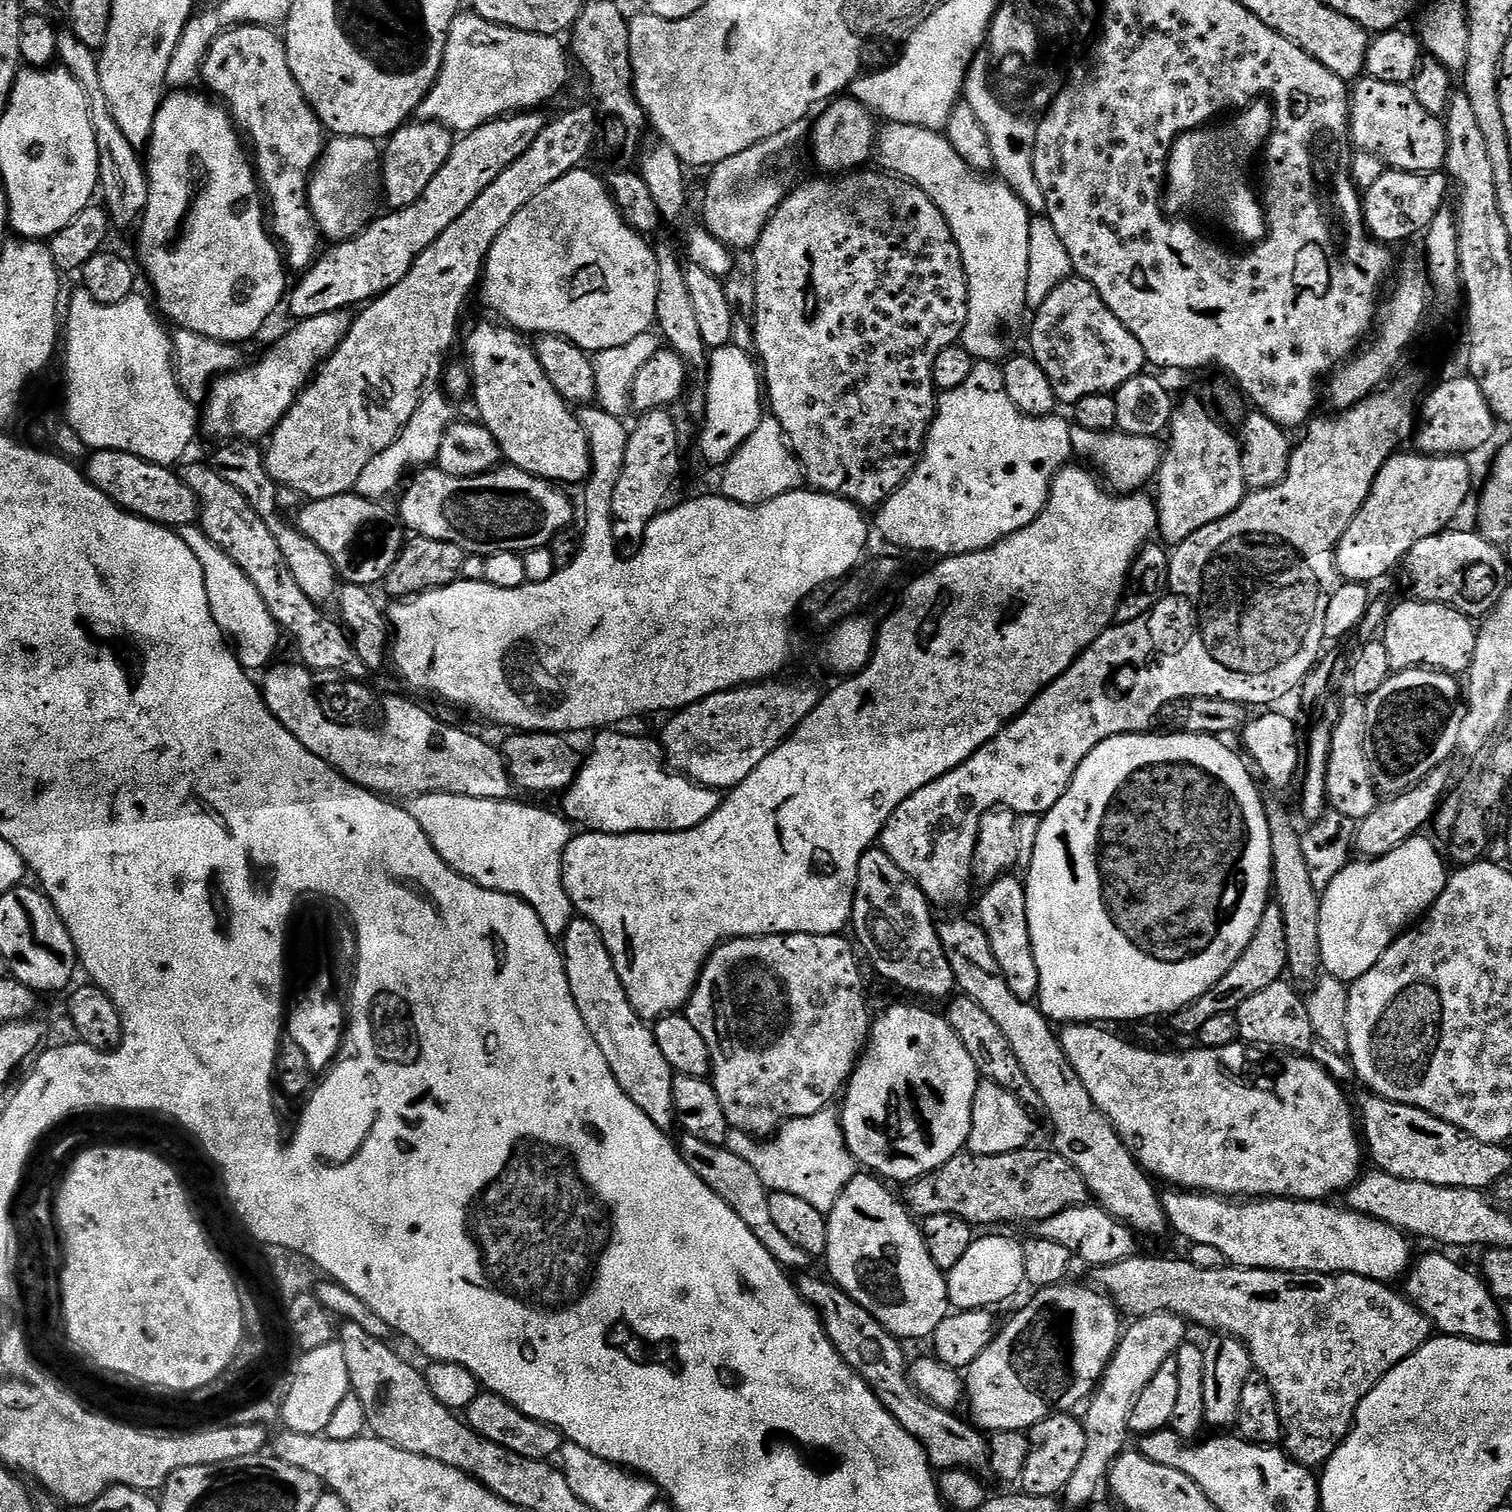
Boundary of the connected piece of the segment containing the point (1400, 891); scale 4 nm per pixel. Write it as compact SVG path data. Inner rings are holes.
M1424 834L1411 836L1409 840L1402 842L1402 846L1390 850L1390 854L1385 856L1360 858L1355 862L1349 862L1320 897L1320 962L1323 971L1345 982L1362 978L1362 974L1373 968L1382 958L1382 954L1386 954L1386 950L1395 942L1397 936L1427 913L1448 885L1449 875L1450 868L1444 865L1439 850L1424 837Z

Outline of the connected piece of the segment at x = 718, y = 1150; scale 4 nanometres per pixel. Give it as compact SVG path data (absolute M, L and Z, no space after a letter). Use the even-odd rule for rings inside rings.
M687 1134L681 1137L681 1140L678 1140L678 1151L686 1166L690 1166L690 1170L694 1170L694 1174L698 1174L698 1178L702 1178L702 1182L710 1186L710 1190L714 1190L714 1194L718 1194L718 1198L722 1198L722 1202L726 1202L726 1206L730 1206L730 1210L734 1210L734 1214L742 1218L742 1222L746 1222L746 1226L750 1226L750 1234L754 1234L754 1238L758 1238L758 1242L762 1242L762 1246L770 1250L770 1254L781 1268L811 1269L808 1267L814 1264L814 1257L806 1254L806 1250L798 1250L798 1246L794 1246L790 1238L785 1238L770 1218L770 1192L762 1182L762 1178L758 1178L754 1166L750 1166L746 1158L731 1152L727 1146L702 1142L702 1138L694 1138Z

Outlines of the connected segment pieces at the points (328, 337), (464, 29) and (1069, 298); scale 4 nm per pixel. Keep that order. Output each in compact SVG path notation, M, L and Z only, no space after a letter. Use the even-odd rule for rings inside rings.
M341 310L301 320L257 364L249 363L225 376L217 376L202 404L203 431L205 428L212 436L249 442L271 437L272 431L292 409L320 365L346 338L353 319L351 311Z
M471 10L461 11L453 18L448 31L440 77L416 108L416 116L421 121L435 122L443 128L451 128L453 133L463 134L491 120L499 120L502 116L539 109L544 106L540 104L554 99L568 84L570 56L565 45L563 48L560 42L554 36L530 34L494 22L486 22L486 18Z
M1071 275L1067 280L1058 284L1057 288L1049 295L1040 308L1035 309L1032 320L1032 350L1030 356L1036 360L1050 380L1053 393L1061 405L1071 406L1077 404L1082 398L1090 394L1112 394L1117 388L1122 387L1130 378L1141 375L1145 371L1146 361L1142 345L1126 326L1102 302L1098 290L1088 280L1081 276Z

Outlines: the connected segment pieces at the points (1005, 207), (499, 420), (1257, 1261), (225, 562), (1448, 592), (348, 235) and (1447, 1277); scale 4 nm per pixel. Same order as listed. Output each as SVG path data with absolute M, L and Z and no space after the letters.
M888 124L881 127L878 132L878 139L874 145L874 156L878 161L880 159L879 167L883 171L893 175L901 176L904 180L908 180L911 184L916 184L923 192L934 202L934 206L938 206L938 210L942 210L942 214L946 218L946 222L950 226L950 230L954 234L954 242L958 242L958 250L962 254L962 266L966 270L966 282L968 283L968 309L966 310L966 326L964 333L960 335L959 343L968 351L973 361L979 362L981 360L990 360L993 362L1000 362L1009 355L1008 348L1004 345L1004 340L1000 337L1000 331L1003 330L1004 324L1011 322L1015 316L1025 314L1027 309L1026 300L1026 280L1029 273L1029 243L1030 243L1030 226L1031 219L1028 207L1023 204L1010 190L1010 186L1006 186L1004 181L999 178L991 178L987 175L973 171L970 166L966 164L955 153L947 137L939 132L931 132L925 128L918 126L910 126L909 124Z
M503 323L480 324L464 340L464 352L468 355L467 367L470 369L470 392L476 405L476 416L500 447L500 455L511 467L521 468L540 480L547 480L557 486L564 484L583 485L592 473L591 447L588 444L586 430L580 425L580 417L562 399L558 390L546 378L542 362L538 362L535 347L527 344L527 339L515 328Z
M1187 1190L1165 1191L1162 1199L1164 1215L1168 1217L1173 1233L1176 1231L1178 1235L1185 1236L1189 1245L1215 1246L1217 1250L1222 1250L1222 1254L1226 1254L1229 1265L1238 1268L1265 1268L1275 1272L1349 1272L1371 1280L1396 1282L1392 1280L1399 1281L1409 1271L1414 1260L1413 1241L1405 1233L1386 1222L1363 1216L1347 1207L1331 1208L1331 1203L1328 1202L1275 1198L1237 1202L1232 1198Z
M187 524L185 528L179 529L178 535L182 542L186 542L186 546L190 546L190 550L194 550L194 558L198 558L202 566L202 574L206 578L206 598L210 598L212 617L234 645L240 665L246 670L267 669L273 663L272 655L280 644L282 629L270 610L266 610L262 594L258 594L254 582L250 582L244 571L222 549L216 548L214 542L210 542L210 538L206 538L206 534L196 524Z
M1445 530L1434 534L1430 538L1422 538L1422 542L1417 542L1404 556L1402 569L1404 568L1404 580L1408 583L1411 599L1425 600L1431 604L1448 604L1456 608L1462 615L1469 618L1483 618L1491 612L1492 607L1498 602L1498 598L1503 594L1504 588L1510 583L1508 576L1508 564L1504 561L1504 556L1497 545L1486 542L1479 532L1469 530L1469 532L1452 532Z
M337 136L325 143L324 154L312 174L311 182L308 183L308 205L312 207L312 216L320 228L321 237L328 239L329 236L332 242L350 240L368 227L374 216L372 207L376 204L376 196L378 200L377 188L381 176L382 152L377 141L367 140L361 136Z
M1432 1252L1411 1265L1403 1281L1403 1295L1408 1297L1415 1308L1422 1310L1433 1325L1445 1336L1461 1336L1464 1340L1474 1340L1478 1344L1503 1344L1504 1313L1502 1304L1488 1289L1487 1283L1468 1268L1463 1268L1448 1256Z

